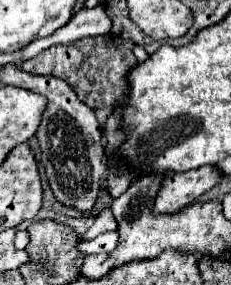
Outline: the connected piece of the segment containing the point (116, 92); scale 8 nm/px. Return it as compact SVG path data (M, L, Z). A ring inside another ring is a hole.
M105 34L95 38L81 38L71 44L57 44L47 50L43 50L39 56L25 60L21 68L31 74L41 76L57 76L65 80L79 96L81 102L85 102L89 108L115 108L117 102L121 102L129 94L129 82L127 74L137 64L133 56L133 42L121 40L119 36Z

